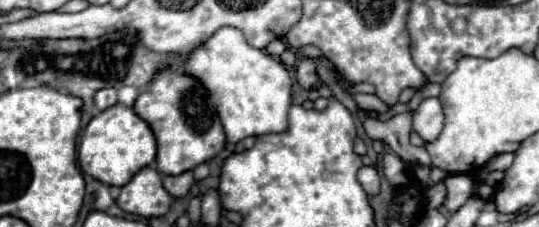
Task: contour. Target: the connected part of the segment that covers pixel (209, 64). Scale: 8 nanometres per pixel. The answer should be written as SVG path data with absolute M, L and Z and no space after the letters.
M220 28L194 48L184 62L184 74L194 76L208 90L222 120L226 140L238 142L246 136L284 132L292 104L292 78L284 64L264 50L252 48L236 28Z

